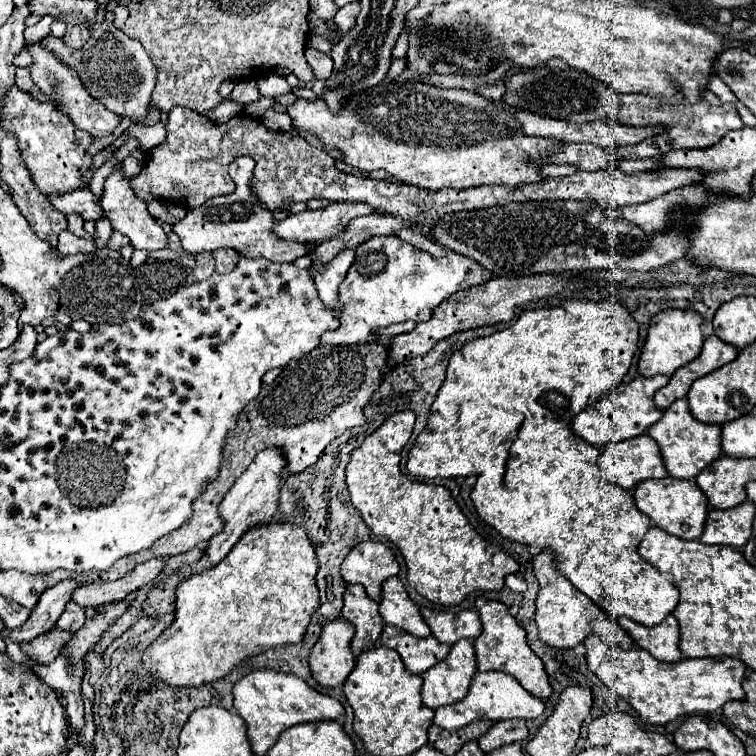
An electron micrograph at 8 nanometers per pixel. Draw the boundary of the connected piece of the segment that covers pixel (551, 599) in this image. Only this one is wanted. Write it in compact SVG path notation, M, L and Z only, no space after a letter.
M542 550L538 556L534 556L534 576L540 584L540 594L536 600L536 624L540 632L540 640L554 648L574 648L576 644L584 642L586 636L596 634L604 642L618 646L622 650L632 650L634 642L630 636L620 628L616 620L612 620L602 608L598 608L588 596L584 596L576 586L568 582L566 576L560 574L556 566L556 556L552 550Z

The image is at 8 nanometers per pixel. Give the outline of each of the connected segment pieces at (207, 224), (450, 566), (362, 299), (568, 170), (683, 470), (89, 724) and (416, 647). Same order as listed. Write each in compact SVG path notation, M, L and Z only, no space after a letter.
M250 156L232 160L230 178L236 182L236 190L232 194L216 196L206 204L202 204L200 208L188 210L188 214L172 226L172 232L180 238L180 244L188 254L196 256L202 252L214 252L216 248L234 248L242 256L266 258L280 264L294 262L296 258L308 254L308 248L304 248L304 244L288 242L272 234L274 218L250 190L252 170L254 170L254 160Z
M404 410L392 414L378 430L352 452L346 466L346 486L352 504L376 536L392 540L408 566L408 584L434 604L460 604L470 592L500 590L504 576L518 572L514 558L490 546L460 512L456 500L444 486L410 480L400 470L396 444L406 444L414 428L414 414Z
M374 236L356 248L356 260L340 284L342 310L336 310L340 316L340 328L326 332L322 344L364 344L376 340L372 332L376 328L408 320L416 324L426 322L434 308L448 296L484 284L490 278L492 274L478 262L452 250L434 258L396 236Z
M545 165L541 168L541 173L545 176L549 177L559 177L559 176L569 176L572 175L578 170L578 168L574 168L572 165Z
M680 398L670 408L666 408L664 416L656 424L652 424L648 434L658 442L666 470L672 478L682 478L682 480L696 478L708 464L712 464L716 458L722 456L720 426L704 424L704 422L696 420L690 412L686 398Z
M82 695L82 700L84 702L85 726L80 735L80 740L92 743L95 734L95 724L94 724L94 718L92 712L93 704L84 695Z
M386 626L382 636L380 636L380 642L384 646L396 650L400 654L404 666L412 674L426 672L434 664L442 662L450 652L450 646L438 642L434 636L416 638L416 636L408 634L402 628L396 628L396 626Z

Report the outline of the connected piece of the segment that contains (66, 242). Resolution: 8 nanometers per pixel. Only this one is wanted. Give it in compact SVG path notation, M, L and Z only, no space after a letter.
M64 230L64 232L60 232L60 236L58 236L58 252L64 254L64 256L94 252L94 240L80 238L80 236Z

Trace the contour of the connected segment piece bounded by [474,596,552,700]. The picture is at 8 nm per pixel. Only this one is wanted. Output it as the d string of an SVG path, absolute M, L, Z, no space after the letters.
M478 596L476 610L478 610L480 622L482 622L482 634L474 640L478 670L480 672L486 672L486 670L506 672L506 674L514 676L522 684L522 688L526 688L532 696L542 698L542 700L548 698L552 694L552 688L548 684L548 674L544 670L544 664L526 644L526 632L524 632L524 628L518 626L516 618L510 616L508 606L502 602L486 600L484 596Z

